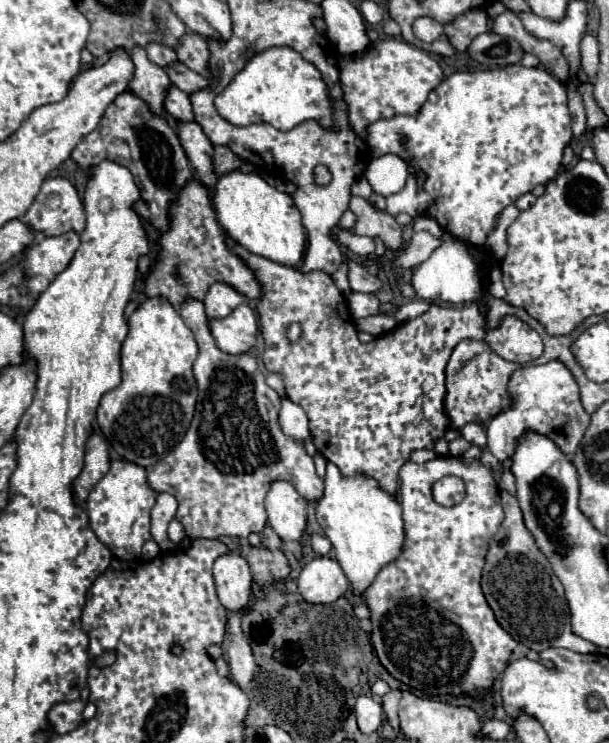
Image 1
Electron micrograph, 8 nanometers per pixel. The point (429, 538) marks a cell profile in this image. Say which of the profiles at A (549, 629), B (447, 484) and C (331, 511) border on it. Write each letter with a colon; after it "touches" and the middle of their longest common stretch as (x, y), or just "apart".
A: touches (482, 572)
B: touches (441, 478)
C: touches (401, 547)

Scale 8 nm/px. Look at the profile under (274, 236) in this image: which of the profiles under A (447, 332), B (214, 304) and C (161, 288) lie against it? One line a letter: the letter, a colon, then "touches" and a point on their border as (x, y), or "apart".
A: touches (256, 254)
B: apart
C: touches (215, 215)

